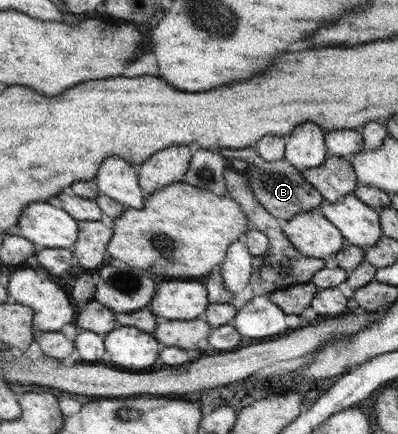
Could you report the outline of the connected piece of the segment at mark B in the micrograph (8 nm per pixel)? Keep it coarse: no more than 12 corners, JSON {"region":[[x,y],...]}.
{"region":[[254,147],[218,152],[245,159],[258,201],[274,217],[318,210],[325,198],[289,161]]}

